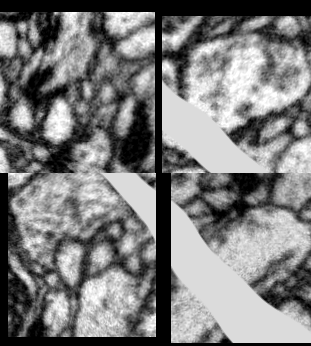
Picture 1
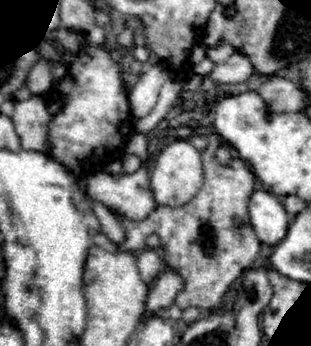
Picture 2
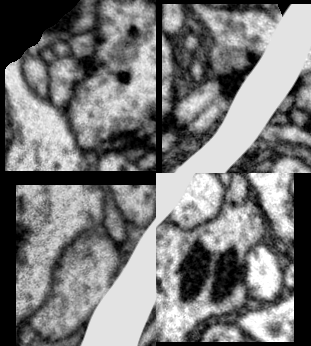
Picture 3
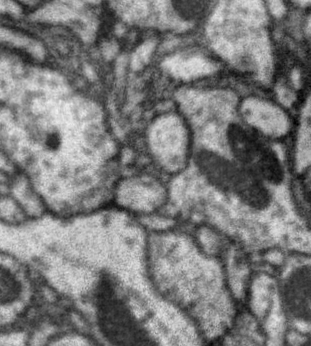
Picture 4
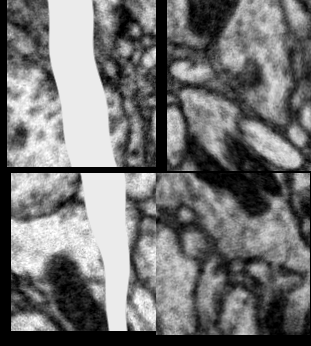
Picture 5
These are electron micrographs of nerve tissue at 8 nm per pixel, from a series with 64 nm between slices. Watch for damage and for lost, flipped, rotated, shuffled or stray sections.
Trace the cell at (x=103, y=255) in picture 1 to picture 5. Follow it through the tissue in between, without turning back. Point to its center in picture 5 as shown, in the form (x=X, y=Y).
(x=194, y=244)

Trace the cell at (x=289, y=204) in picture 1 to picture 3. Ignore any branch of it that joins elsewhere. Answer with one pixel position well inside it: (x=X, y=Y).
(x=66, y=73)

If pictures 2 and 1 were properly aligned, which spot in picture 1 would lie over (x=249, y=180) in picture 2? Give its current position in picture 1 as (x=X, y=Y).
(x=243, y=132)

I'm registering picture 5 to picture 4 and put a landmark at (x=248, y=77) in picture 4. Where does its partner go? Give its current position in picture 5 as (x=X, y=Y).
(x=257, y=99)

